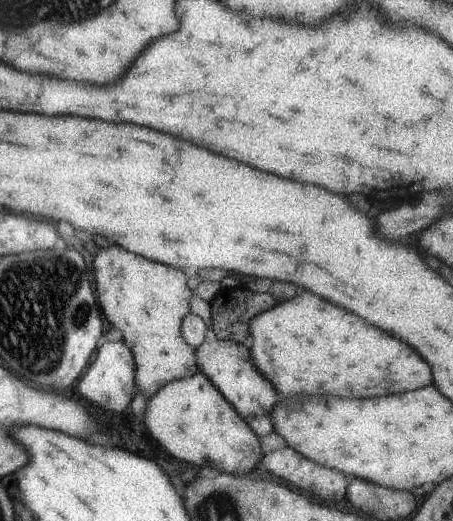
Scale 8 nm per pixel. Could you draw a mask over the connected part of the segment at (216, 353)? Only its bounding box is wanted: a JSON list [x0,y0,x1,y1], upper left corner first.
[194,335,275,438]

